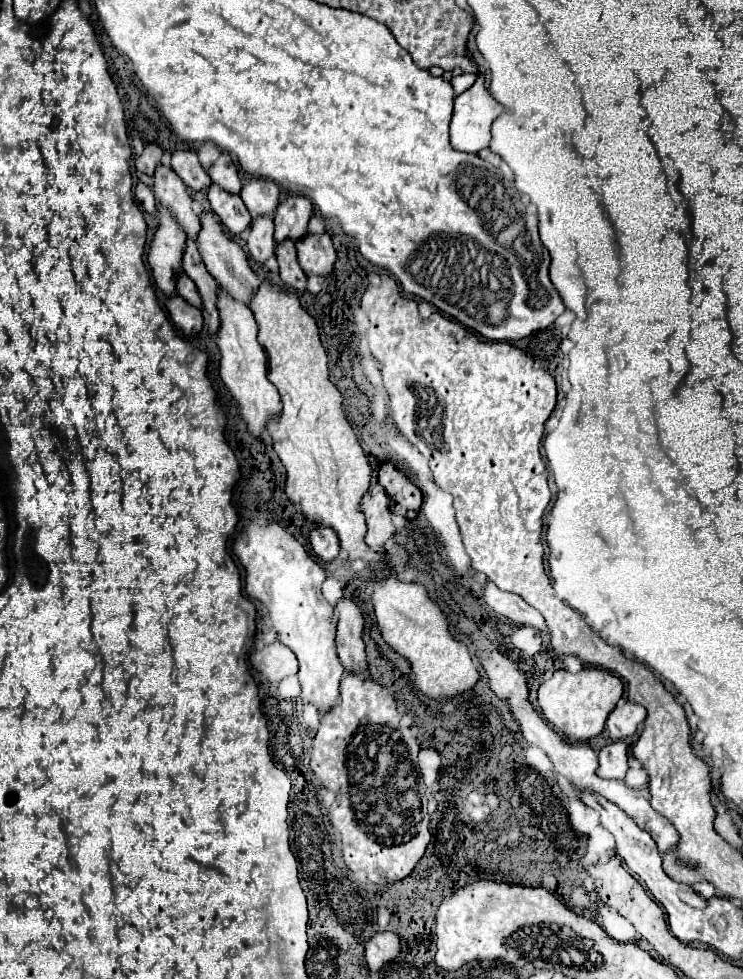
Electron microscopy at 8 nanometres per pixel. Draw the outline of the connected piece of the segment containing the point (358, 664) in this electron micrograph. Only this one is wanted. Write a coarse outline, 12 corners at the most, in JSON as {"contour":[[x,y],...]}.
{"contour":[[352,599],[336,605],[338,657],[348,673],[366,669],[364,617]]}

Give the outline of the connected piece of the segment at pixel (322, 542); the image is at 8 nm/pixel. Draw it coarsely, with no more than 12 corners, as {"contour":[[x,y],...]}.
{"contour":[[330,527],[310,533],[312,551],[322,561],[332,561],[338,537]]}

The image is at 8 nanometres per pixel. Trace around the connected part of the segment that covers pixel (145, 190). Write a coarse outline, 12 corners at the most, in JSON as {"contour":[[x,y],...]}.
{"contour":[[144,183],[134,187],[136,201],[148,215],[156,215],[156,201]]}

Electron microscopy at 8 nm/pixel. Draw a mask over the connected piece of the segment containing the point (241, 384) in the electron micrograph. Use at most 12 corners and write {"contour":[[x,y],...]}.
{"contour":[[220,291],[220,377],[252,437],[282,411],[252,311]]}

